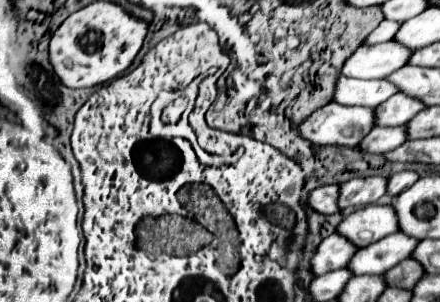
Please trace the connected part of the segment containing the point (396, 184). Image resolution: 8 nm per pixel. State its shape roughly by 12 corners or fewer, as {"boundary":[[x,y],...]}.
{"boundary":[[415,171],[391,175],[389,195],[409,189],[419,175]]}

